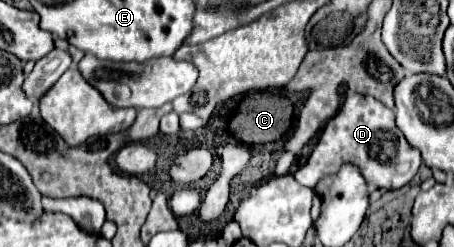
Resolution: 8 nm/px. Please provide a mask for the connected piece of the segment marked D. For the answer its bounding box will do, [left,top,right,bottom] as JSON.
[293,94,421,190]

